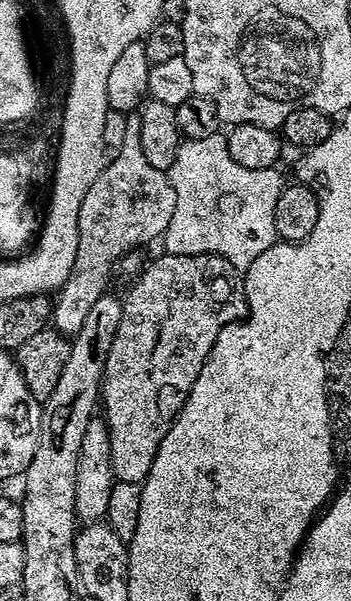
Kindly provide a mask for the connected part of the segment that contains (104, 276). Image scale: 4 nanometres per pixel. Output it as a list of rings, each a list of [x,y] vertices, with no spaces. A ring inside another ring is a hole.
[[[140,114],[129,115],[127,121],[127,137],[123,137],[123,145],[116,148],[117,155],[108,160],[102,167],[99,177],[87,189],[87,197],[83,197],[83,205],[79,209],[79,245],[75,253],[75,265],[71,265],[71,273],[67,273],[67,281],[63,281],[55,295],[51,323],[56,330],[66,337],[76,335],[79,325],[87,318],[87,313],[99,297],[110,290],[109,278],[113,275],[113,263],[120,264],[126,255],[134,254],[144,243],[152,239],[160,240],[164,236],[167,225],[171,225],[171,217],[175,213],[175,189],[171,189],[171,181],[166,172],[155,169],[147,156],[143,154],[139,141]]]

